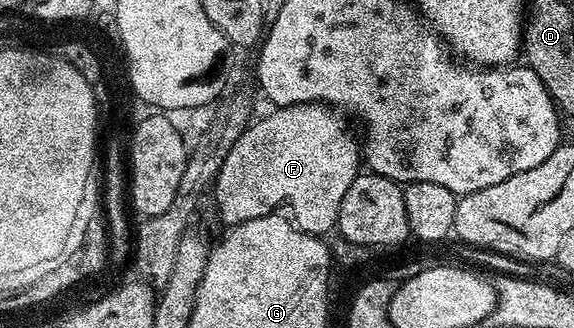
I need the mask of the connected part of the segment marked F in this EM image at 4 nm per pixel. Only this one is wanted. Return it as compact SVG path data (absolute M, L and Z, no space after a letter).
M283 105L269 112L258 116L241 132L223 159L222 169L218 171L211 189L217 200L217 209L221 212L221 221L225 227L242 225L244 221L277 213L280 205L286 205L298 229L304 233L325 235L328 229L336 226L343 195L347 195L347 187L351 187L362 168L363 154L358 138L349 134L346 118L336 108L327 105Z

